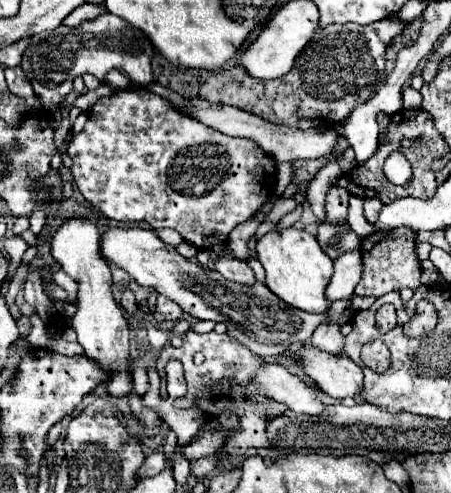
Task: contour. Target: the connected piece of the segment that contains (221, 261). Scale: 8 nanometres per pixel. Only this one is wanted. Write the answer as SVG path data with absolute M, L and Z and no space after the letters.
M225 255L225 257L219 257L215 261L215 269L229 281L235 281L235 283L243 283L243 285L253 285L255 283L255 275L251 271L251 267L233 257L233 255Z

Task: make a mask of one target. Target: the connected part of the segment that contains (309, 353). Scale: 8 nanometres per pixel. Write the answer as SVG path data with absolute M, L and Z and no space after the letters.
M305 345L301 351L305 373L333 399L355 399L363 391L363 371L349 357L333 357Z

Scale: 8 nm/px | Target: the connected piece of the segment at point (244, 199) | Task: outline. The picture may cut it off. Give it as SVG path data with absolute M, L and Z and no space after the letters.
M143 87L119 89L119 91L113 91L109 97L99 97L99 101L89 111L89 121L85 123L83 131L79 135L71 137L71 141L67 145L67 153L73 159L71 171L73 171L73 179L75 179L77 187L79 187L79 191L105 217L115 219L115 221L147 221L153 229L157 229L157 227L171 227L171 229L179 231L181 237L185 241L193 243L197 249L209 249L209 247L213 247L217 243L225 243L227 235L231 233L231 229L235 225L251 219L253 213L259 209L259 205L269 199L269 195L271 195L271 179L275 179L273 177L275 161L263 149L257 149L257 145L253 145L249 139L229 137L229 135L225 135L225 133L221 133L217 129L209 129L207 125L201 125L193 117L177 111L167 99L159 97L157 93L147 91Z

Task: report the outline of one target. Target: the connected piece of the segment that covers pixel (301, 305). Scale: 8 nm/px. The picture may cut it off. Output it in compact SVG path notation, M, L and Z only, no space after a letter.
M295 227L283 229L281 233L271 231L257 241L257 259L267 273L265 285L287 305L293 305L307 313L329 311L331 301L327 299L325 289L333 277L333 261L325 255L313 235Z

